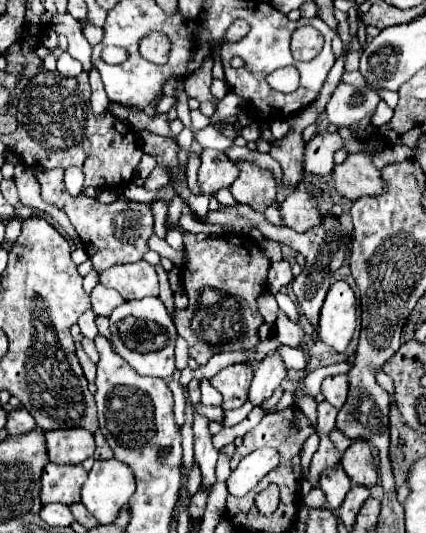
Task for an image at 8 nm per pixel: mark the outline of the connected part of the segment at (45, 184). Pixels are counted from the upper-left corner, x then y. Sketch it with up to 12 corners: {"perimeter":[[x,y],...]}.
{"perimeter":[[33,169],[97,271],[141,261],[153,203],[71,197],[63,169]]}

